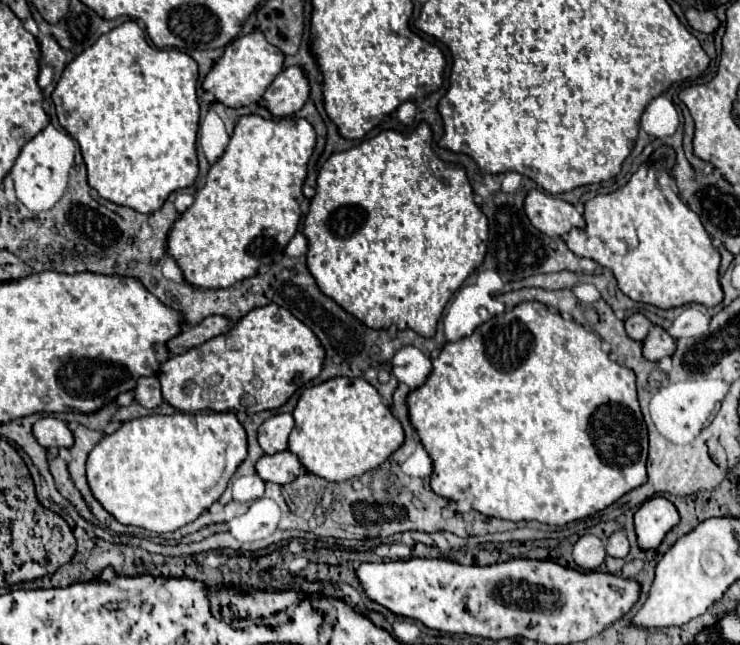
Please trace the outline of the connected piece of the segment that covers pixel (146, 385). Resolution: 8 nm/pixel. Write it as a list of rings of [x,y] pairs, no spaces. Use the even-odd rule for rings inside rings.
[[[154,375],[150,377],[140,377],[136,387],[134,387],[134,401],[146,409],[154,409],[158,405],[162,405],[162,397],[160,397],[160,383]]]

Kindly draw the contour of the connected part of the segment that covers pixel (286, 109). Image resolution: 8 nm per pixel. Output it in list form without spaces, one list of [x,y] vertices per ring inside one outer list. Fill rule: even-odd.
[[[286,67],[266,89],[264,99],[274,117],[288,117],[302,109],[308,99],[308,81],[300,67]]]

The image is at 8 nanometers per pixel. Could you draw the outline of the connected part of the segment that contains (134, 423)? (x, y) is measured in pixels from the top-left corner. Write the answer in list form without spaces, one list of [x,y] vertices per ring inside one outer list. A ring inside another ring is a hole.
[[[232,411],[148,415],[124,421],[118,431],[104,435],[88,455],[86,477],[92,495],[122,525],[136,525],[154,533],[170,533],[192,523],[214,501],[218,501],[244,457],[246,431]]]

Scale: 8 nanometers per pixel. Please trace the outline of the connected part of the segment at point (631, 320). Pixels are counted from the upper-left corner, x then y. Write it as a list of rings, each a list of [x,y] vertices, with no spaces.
[[[634,313],[630,315],[626,321],[624,321],[624,327],[626,327],[626,333],[630,339],[634,341],[642,341],[646,337],[646,333],[650,331],[652,323],[642,315],[642,313]]]

